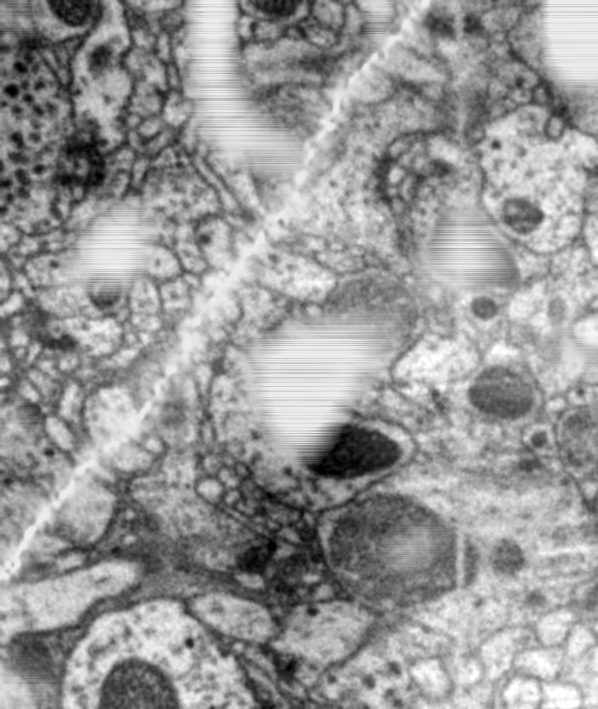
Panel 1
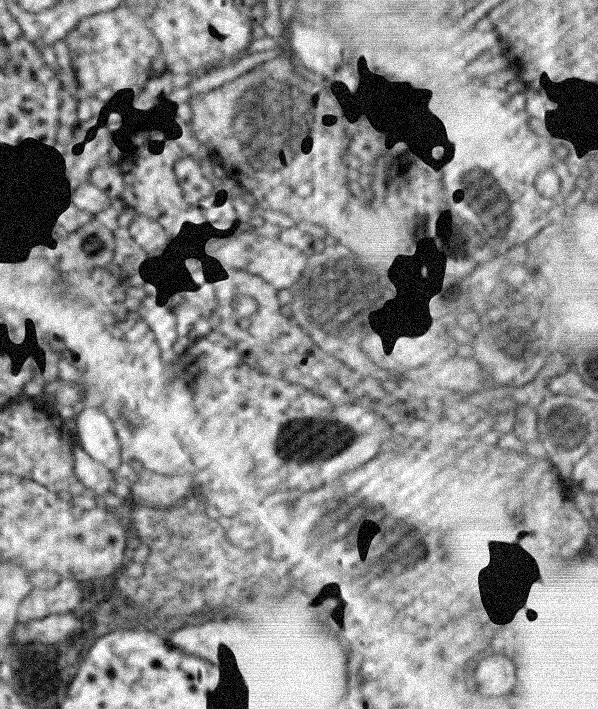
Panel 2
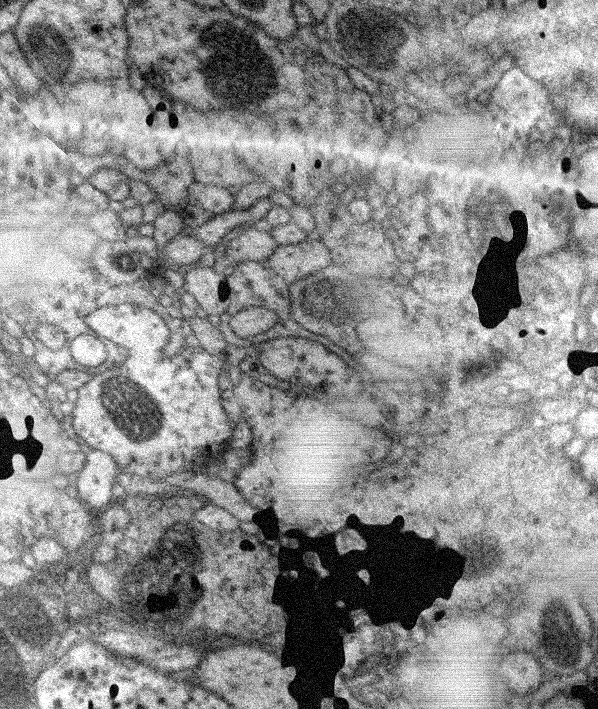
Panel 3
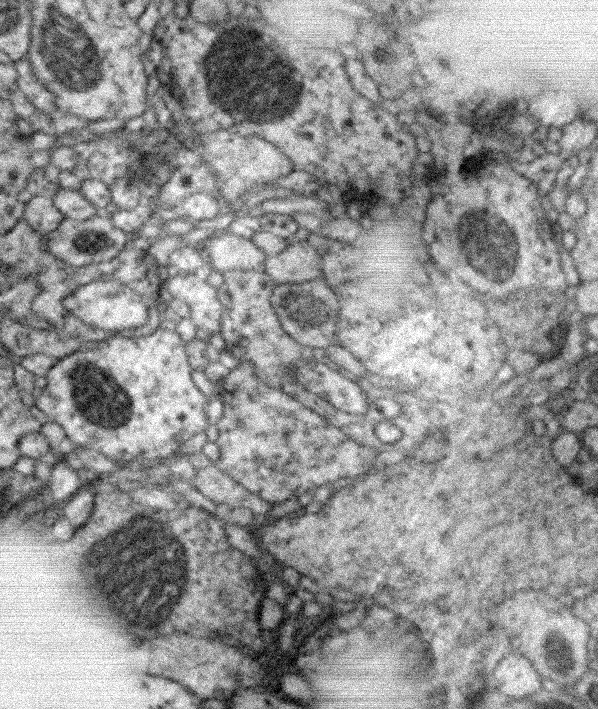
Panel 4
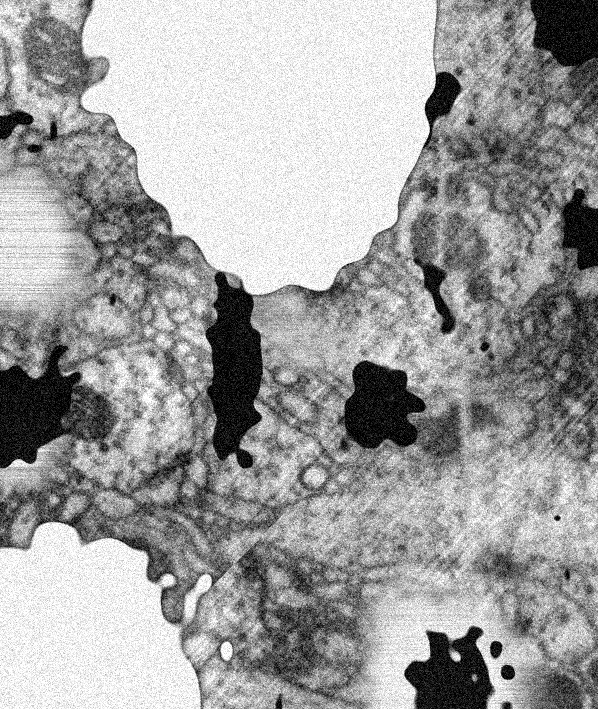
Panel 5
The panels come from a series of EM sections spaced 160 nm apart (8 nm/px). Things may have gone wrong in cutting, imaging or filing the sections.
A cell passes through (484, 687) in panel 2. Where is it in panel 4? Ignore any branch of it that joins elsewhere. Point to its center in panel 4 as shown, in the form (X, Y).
(516, 677)

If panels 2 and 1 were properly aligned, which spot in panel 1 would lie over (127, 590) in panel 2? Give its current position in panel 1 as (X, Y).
(115, 558)

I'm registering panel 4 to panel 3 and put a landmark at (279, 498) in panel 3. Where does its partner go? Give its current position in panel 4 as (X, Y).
(256, 482)

